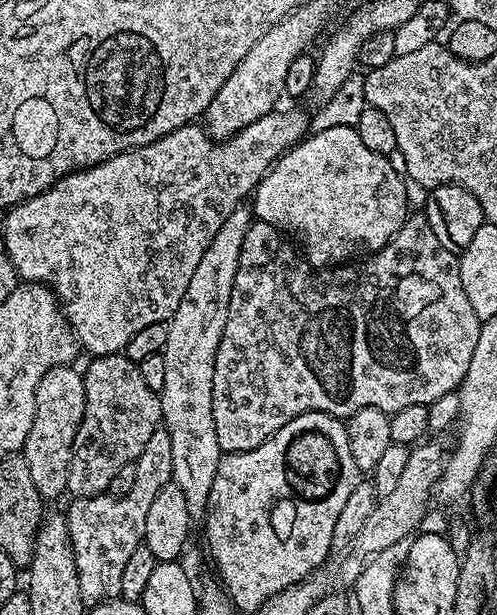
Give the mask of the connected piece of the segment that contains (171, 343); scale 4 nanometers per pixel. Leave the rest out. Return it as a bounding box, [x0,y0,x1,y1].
[159,204,253,520]

